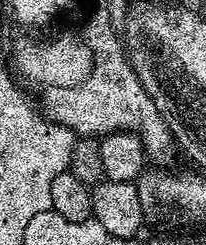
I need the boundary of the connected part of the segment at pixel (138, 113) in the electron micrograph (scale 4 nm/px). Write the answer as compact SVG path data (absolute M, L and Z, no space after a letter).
M136 74L119 75L115 78L98 78L95 84L83 91L72 91L69 87L64 91L56 91L49 87L45 95L44 112L52 120L73 130L77 135L88 135L93 139L100 139L106 133L136 133L141 138L145 148L146 158L158 166L165 167L170 163L175 153L173 133L169 129L165 116L155 107L151 95L143 87L143 83Z

